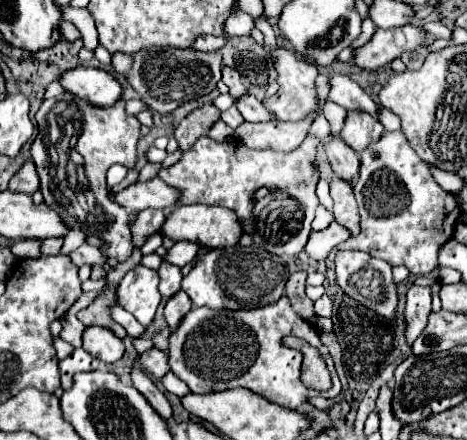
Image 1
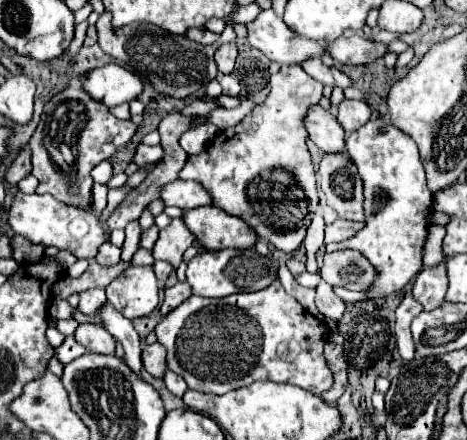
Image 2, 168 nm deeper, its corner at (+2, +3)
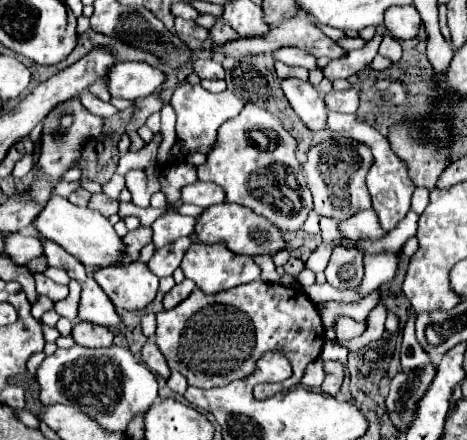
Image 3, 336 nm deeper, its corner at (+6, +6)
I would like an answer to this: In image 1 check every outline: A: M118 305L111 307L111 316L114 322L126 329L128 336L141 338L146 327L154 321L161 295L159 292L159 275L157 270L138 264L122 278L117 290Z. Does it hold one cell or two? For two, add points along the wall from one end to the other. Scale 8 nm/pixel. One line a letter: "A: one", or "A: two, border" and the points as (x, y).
A: two, border (118, 305), (125, 308), (145, 327)

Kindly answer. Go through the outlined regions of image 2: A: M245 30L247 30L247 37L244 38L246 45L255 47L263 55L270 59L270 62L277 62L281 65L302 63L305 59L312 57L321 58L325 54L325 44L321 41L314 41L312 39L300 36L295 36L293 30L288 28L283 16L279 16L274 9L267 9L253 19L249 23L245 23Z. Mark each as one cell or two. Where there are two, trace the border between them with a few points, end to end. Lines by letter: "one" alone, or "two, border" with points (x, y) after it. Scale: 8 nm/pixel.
A: one

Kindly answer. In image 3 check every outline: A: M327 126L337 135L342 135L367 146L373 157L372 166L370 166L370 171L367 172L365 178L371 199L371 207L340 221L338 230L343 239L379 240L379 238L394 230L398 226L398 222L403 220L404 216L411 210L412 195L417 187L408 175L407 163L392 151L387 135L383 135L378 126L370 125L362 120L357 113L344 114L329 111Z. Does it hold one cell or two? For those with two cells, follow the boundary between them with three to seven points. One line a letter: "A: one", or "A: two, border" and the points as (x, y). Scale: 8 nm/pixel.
A: two, border (371, 207), (377, 218), (378, 225), (385, 233)

